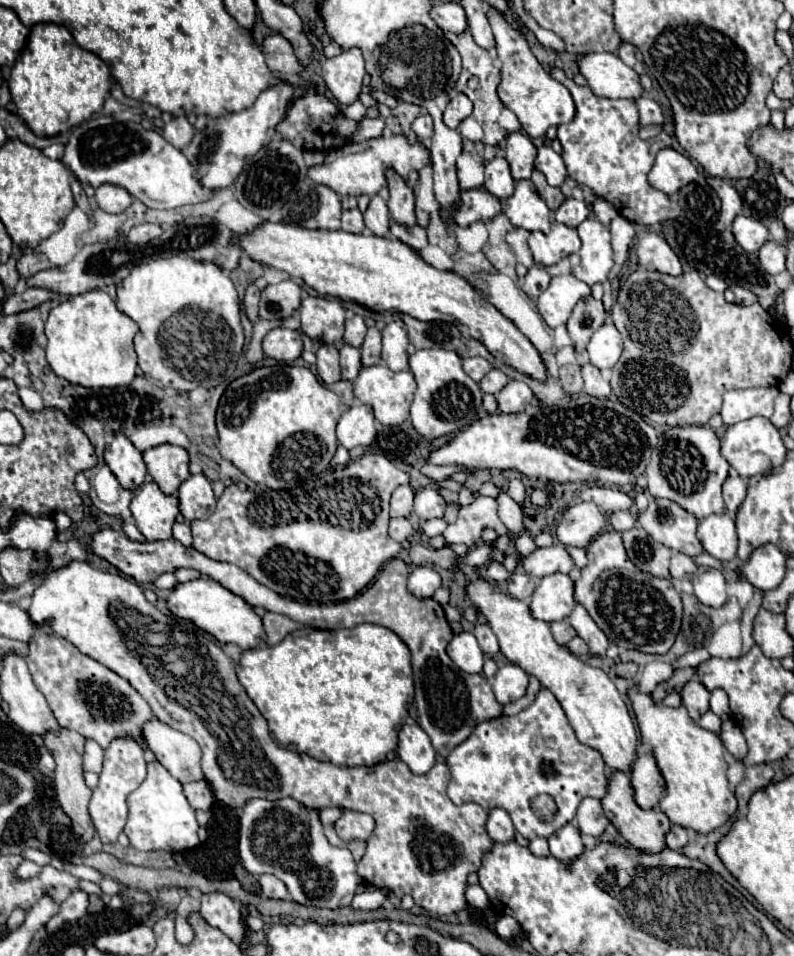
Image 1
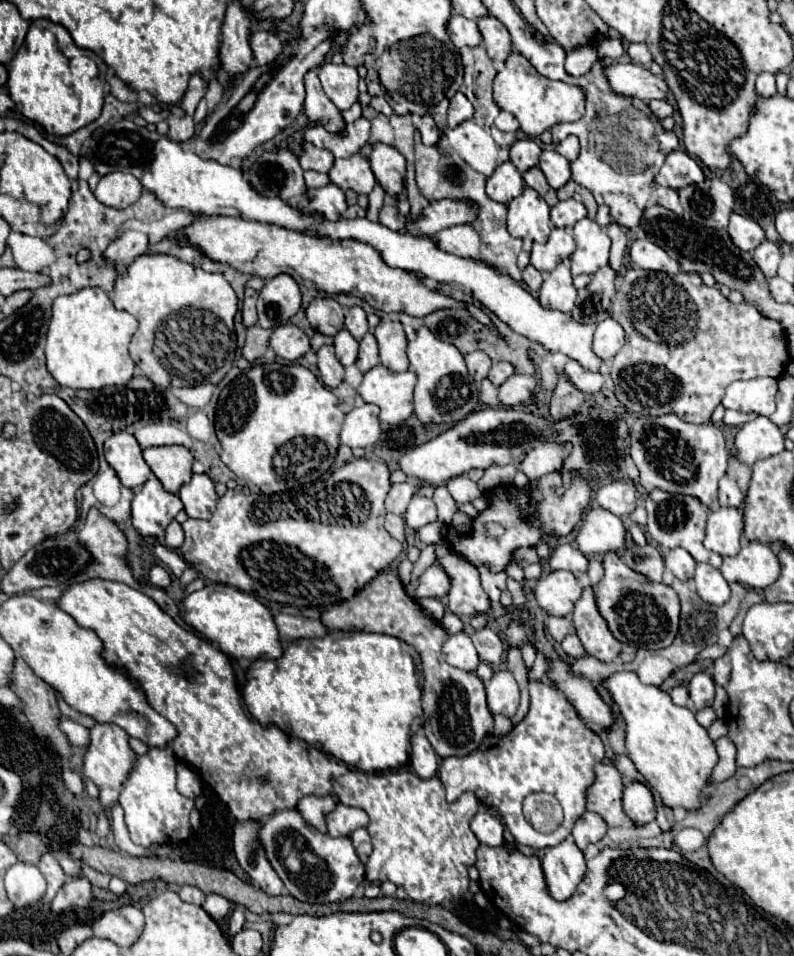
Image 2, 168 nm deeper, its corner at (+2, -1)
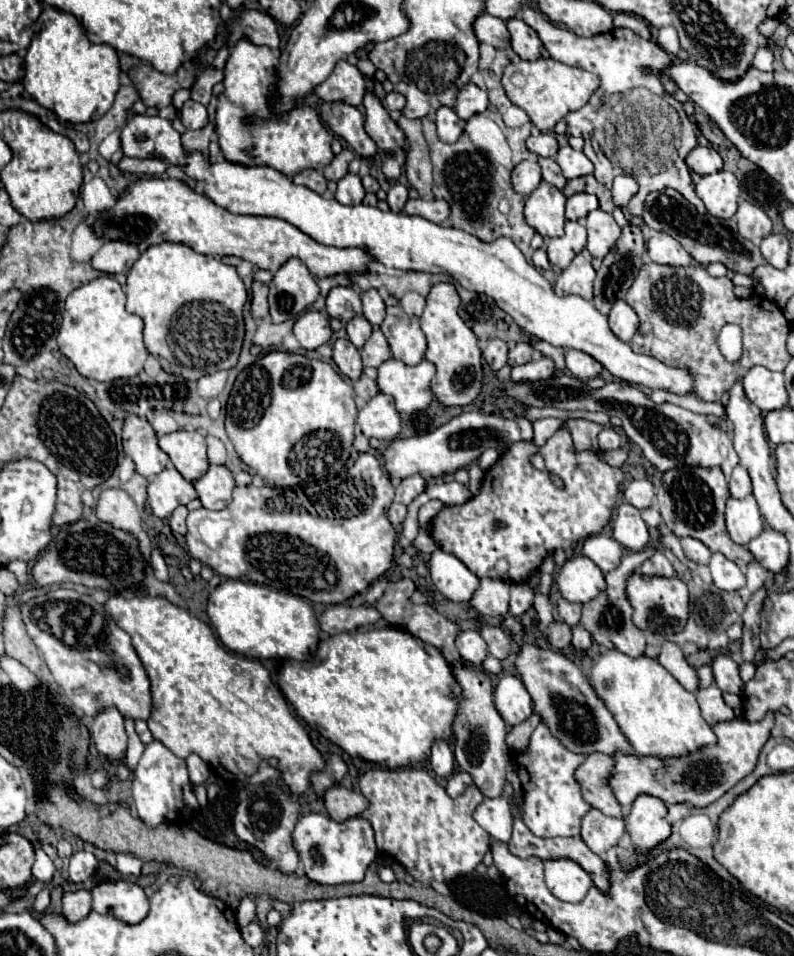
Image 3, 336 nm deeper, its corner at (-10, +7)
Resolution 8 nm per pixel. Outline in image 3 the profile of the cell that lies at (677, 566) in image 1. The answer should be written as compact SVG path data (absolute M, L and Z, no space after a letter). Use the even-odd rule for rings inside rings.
M680 538L682 542L682 550L686 554L688 560L696 562L696 564L708 564L712 552L708 550L708 546L704 546L700 540L696 538Z

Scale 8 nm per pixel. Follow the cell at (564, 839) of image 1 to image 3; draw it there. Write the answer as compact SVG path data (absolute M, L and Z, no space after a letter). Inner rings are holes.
M570 858L544 860L546 886L564 902L580 902L592 886L592 876Z

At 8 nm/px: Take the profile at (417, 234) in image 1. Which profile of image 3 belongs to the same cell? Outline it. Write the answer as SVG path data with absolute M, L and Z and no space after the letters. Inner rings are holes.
M394 184L394 186L388 190L388 204L390 204L390 210L392 210L392 212L402 212L406 200L408 200L408 188L406 188L406 186Z

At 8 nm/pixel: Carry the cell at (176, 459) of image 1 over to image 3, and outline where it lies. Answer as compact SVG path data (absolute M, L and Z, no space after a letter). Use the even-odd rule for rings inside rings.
M172 432L158 438L158 446L188 482L196 482L208 470L206 438L200 432Z

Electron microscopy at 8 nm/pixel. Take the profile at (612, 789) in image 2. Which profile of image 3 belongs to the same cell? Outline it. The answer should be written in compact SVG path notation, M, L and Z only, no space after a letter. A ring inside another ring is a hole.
M602 752L588 754L586 762L576 770L576 780L582 786L584 800L604 812L606 816L622 818L622 806L618 804L612 786L608 784L614 772L614 760Z

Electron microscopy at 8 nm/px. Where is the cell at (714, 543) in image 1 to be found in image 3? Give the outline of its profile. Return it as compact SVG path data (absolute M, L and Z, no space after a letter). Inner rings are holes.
M746 496L742 500L730 498L726 502L726 528L728 536L736 542L746 546L752 538L762 532L762 516L758 512L754 496Z

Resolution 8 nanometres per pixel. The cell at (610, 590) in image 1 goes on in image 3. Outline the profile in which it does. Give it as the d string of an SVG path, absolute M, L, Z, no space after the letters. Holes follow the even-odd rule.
M634 572L632 576L628 576L626 582L626 598L634 610L632 620L640 630L662 636L678 634L684 630L688 620L688 586L678 576L662 578L662 576L642 576Z

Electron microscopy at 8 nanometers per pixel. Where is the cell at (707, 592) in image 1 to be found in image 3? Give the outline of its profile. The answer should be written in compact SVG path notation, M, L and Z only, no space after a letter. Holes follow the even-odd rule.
M712 554L708 566L710 566L716 588L720 590L734 592L746 584L746 576L742 574L742 570L732 560L728 560L724 554Z

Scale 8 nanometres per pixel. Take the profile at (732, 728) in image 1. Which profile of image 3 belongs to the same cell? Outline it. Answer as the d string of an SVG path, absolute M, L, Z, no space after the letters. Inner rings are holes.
M716 684L704 688L704 690L698 690L696 694L698 698L698 704L700 704L700 710L702 710L702 716L708 724L720 724L720 722L728 722L728 720L734 720L734 710L722 700L722 692L716 688Z

